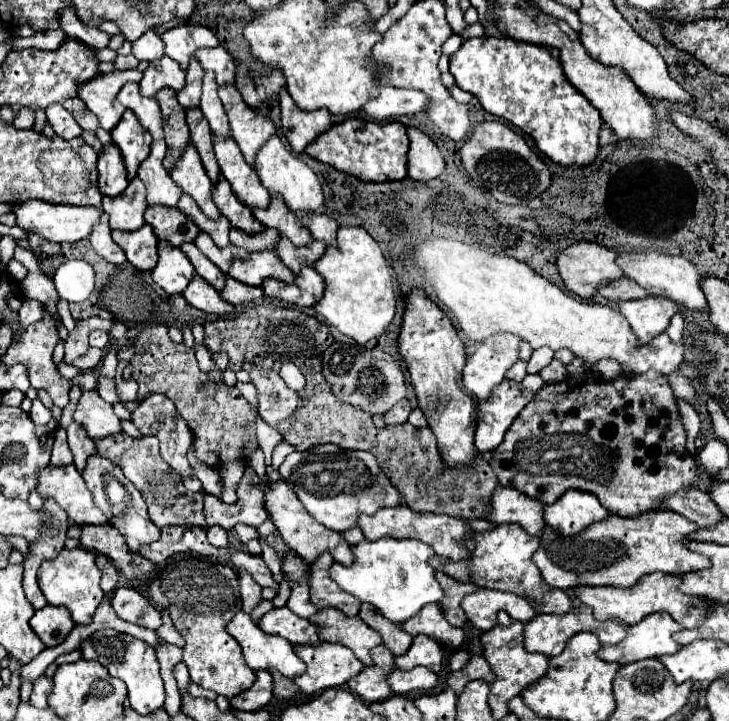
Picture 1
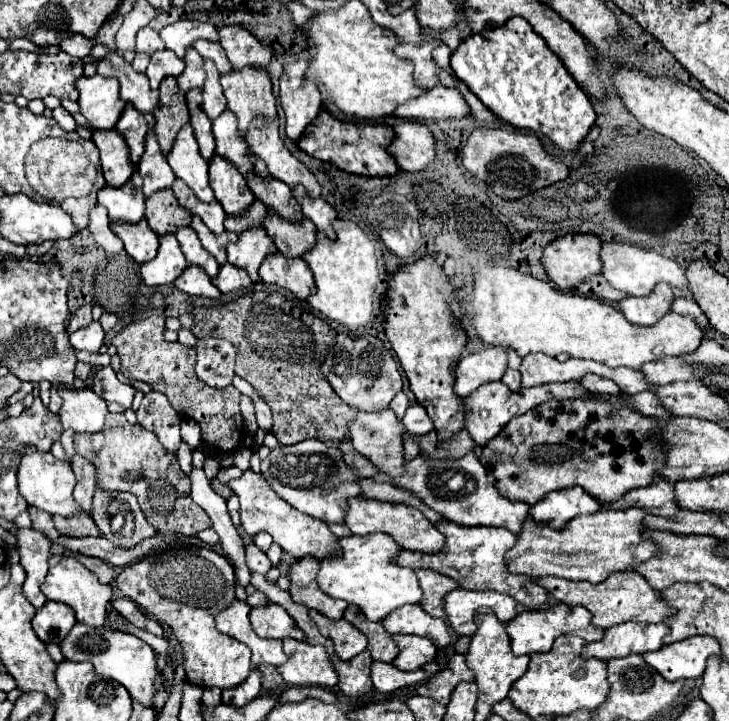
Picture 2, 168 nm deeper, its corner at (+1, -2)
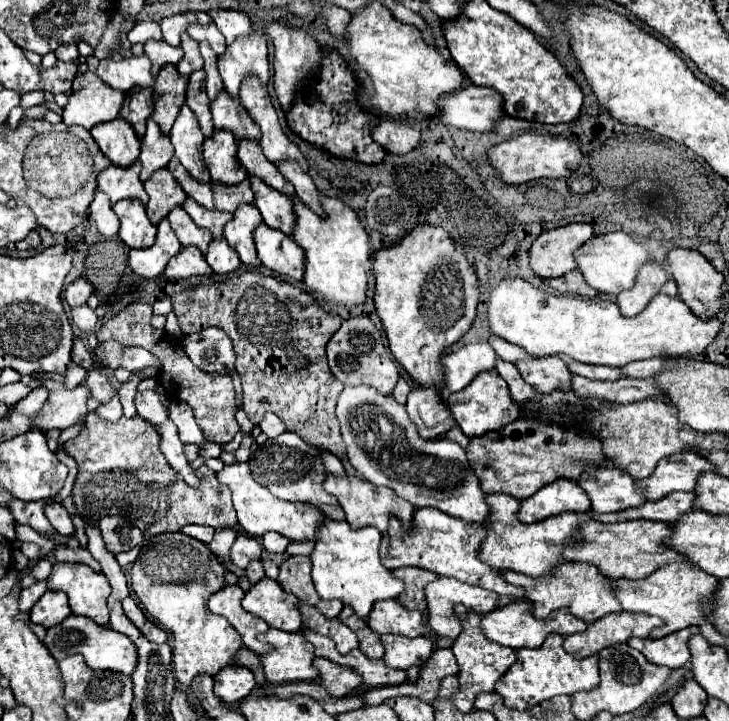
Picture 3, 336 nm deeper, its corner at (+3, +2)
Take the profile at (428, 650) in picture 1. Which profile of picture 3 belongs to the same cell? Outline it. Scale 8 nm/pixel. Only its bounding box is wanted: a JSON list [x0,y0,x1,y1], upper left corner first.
[380,634,434,670]

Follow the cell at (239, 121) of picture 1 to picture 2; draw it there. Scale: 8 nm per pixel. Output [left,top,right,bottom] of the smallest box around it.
[220,68,276,136]

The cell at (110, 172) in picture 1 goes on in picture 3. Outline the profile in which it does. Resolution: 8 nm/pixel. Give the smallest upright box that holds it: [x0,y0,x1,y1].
[92,116,140,166]

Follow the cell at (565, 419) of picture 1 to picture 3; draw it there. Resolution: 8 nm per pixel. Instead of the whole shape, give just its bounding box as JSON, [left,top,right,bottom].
[466,418,610,500]

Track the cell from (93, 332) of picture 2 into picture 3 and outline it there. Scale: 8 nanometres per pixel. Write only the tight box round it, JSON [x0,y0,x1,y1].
[72,304,98,332]

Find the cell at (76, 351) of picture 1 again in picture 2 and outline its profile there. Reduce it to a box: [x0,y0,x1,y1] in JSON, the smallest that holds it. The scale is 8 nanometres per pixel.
[68,304,92,334]

